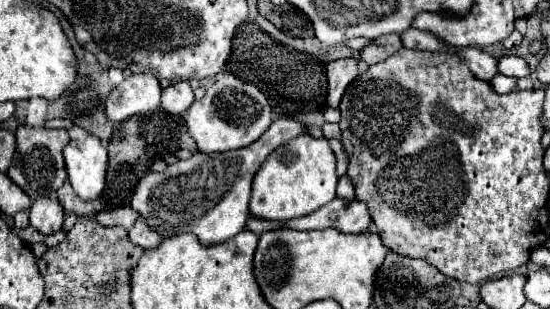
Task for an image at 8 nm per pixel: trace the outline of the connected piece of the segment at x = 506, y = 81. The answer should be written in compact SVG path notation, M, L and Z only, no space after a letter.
M495 75L493 79L491 79L491 89L495 91L495 93L499 93L499 95L505 95L505 93L511 93L513 91L513 87L515 87L515 77L505 77L505 75Z

